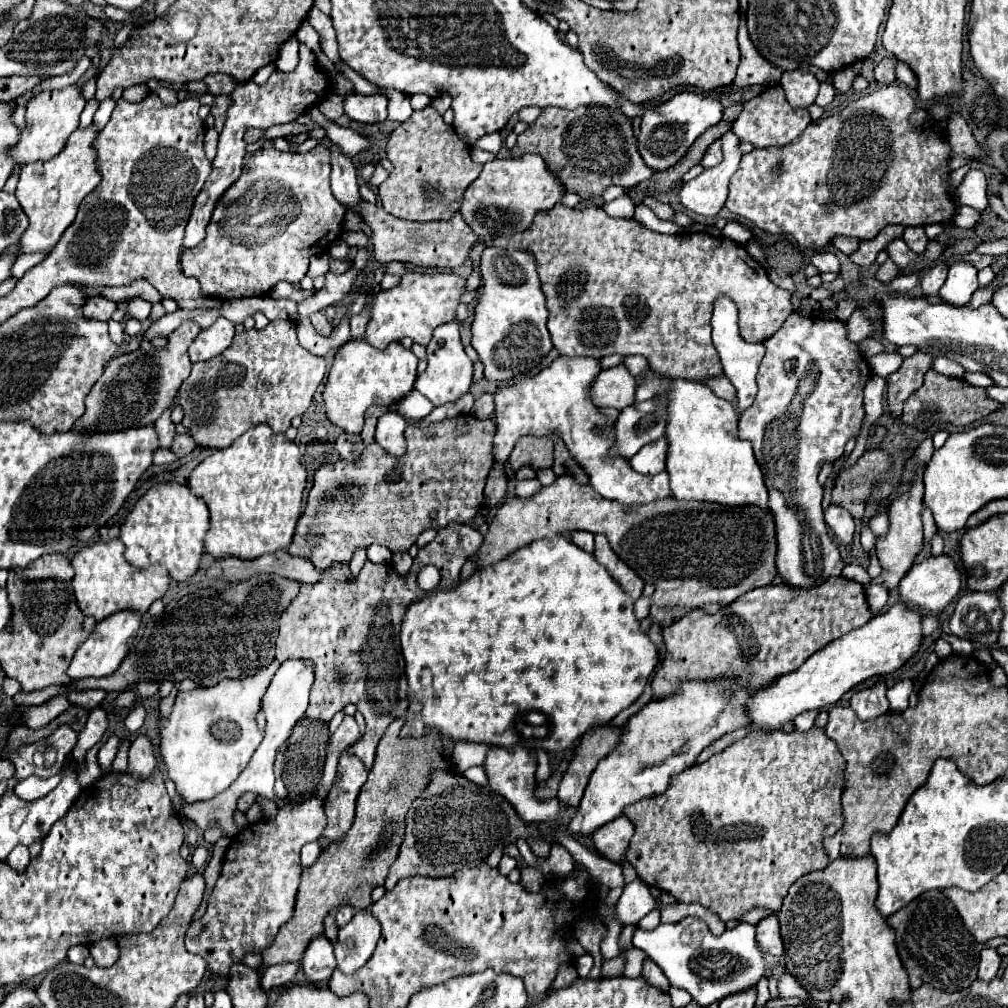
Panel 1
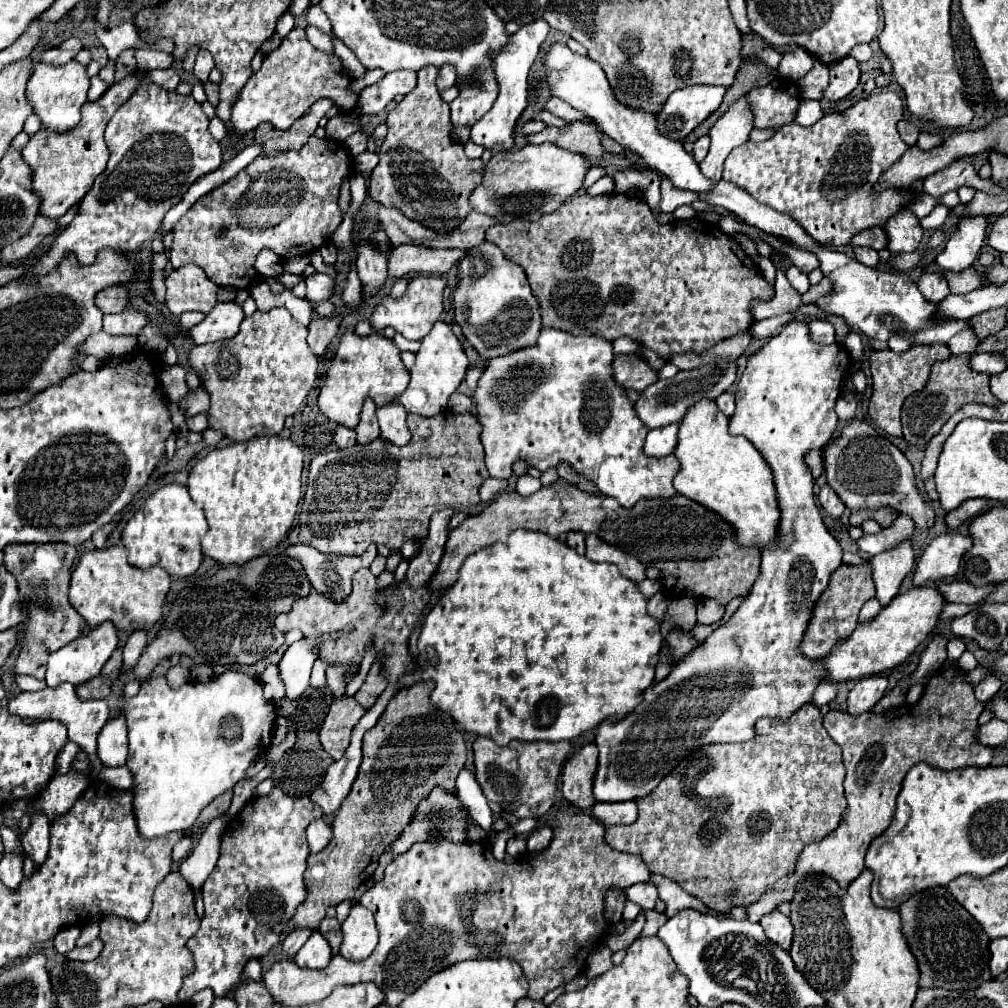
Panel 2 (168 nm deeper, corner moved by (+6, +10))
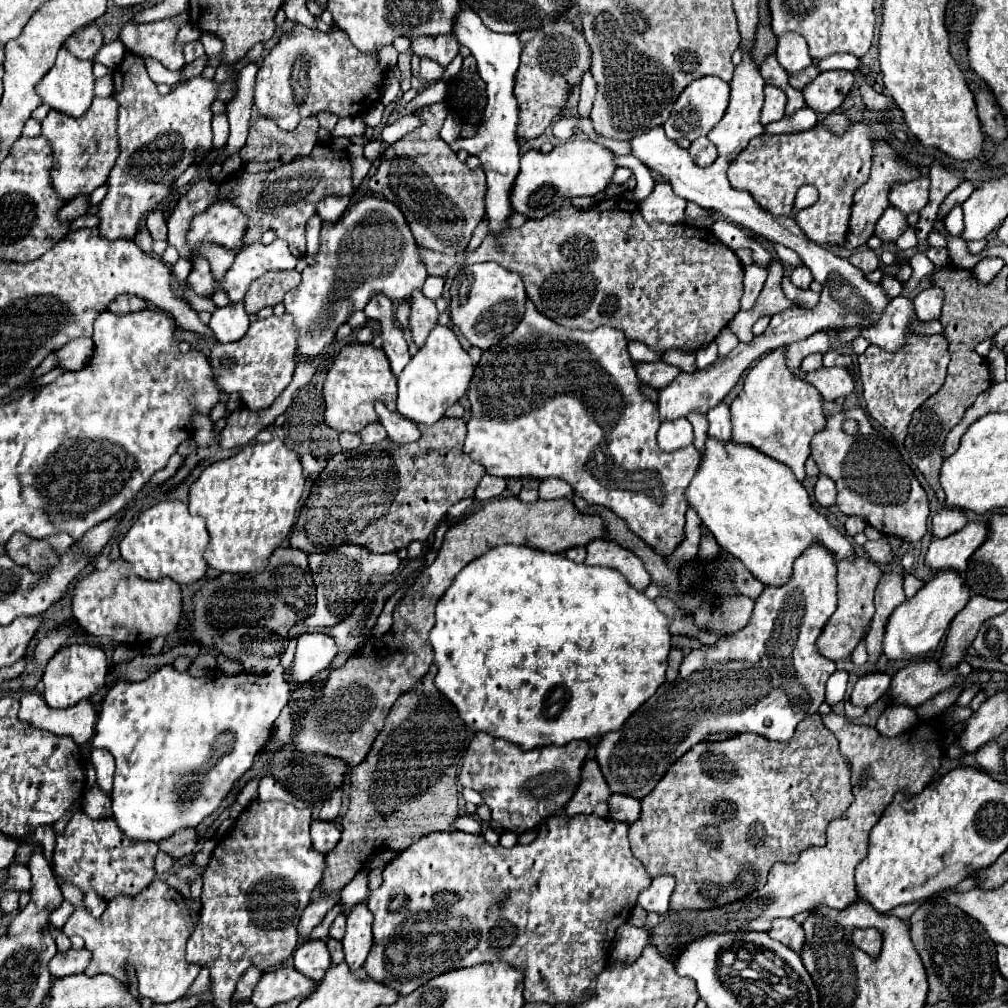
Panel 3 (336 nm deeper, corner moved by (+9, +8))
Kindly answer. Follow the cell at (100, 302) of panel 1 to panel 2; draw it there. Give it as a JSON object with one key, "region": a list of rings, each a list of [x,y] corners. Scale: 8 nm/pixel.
{"region":[[[108,287],[96,295],[96,307],[102,313],[120,313],[128,305],[128,293],[124,287]]]}

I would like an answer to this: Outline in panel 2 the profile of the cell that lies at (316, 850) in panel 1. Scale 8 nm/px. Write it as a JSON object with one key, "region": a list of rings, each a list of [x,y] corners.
{"region":[[[322,819],[318,821],[312,821],[306,829],[306,839],[308,839],[308,847],[310,847],[310,853],[318,853],[322,851],[328,841],[332,837],[332,831],[330,831],[330,825],[324,823]]]}

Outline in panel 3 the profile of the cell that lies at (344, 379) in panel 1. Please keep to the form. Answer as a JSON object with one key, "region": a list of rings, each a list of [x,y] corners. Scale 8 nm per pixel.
{"region":[[[359,343],[345,345],[327,373],[323,397],[325,397],[325,425],[337,429],[339,433],[343,431],[359,433],[365,425],[379,421],[373,407],[375,401],[383,401],[385,407],[393,411],[397,401],[397,379],[391,373],[385,351],[373,345]]]}

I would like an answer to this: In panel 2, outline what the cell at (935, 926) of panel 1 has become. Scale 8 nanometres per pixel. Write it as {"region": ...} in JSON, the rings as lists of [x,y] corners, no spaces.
{"region":[[[932,887],[914,893],[898,909],[902,917],[902,933],[920,969],[920,987],[974,989],[982,981],[992,979],[988,971],[988,943],[978,921],[960,907],[946,887]]]}

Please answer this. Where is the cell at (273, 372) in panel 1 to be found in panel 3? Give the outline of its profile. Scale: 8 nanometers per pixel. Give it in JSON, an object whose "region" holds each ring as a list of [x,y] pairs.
{"region":[[[291,315],[267,317],[251,323],[247,335],[235,343],[215,343],[211,349],[211,367],[217,379],[217,385],[225,393],[241,393],[245,407],[259,411],[269,407],[281,391],[291,383],[295,371],[295,353],[297,353],[297,331],[293,327]]]}

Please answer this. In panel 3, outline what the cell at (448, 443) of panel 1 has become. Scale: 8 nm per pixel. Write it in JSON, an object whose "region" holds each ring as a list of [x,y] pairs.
{"region":[[[441,417],[431,427],[419,425],[419,429],[421,439],[415,443],[397,445],[385,439],[369,447],[361,445],[353,451],[333,455],[311,487],[311,493],[299,511],[297,527],[293,529],[289,543],[305,553],[333,551],[343,543],[365,545],[375,553],[391,553],[407,547],[411,541],[423,543],[455,503],[475,495],[485,469],[463,453],[463,439],[467,435],[467,425],[463,419]]]}

